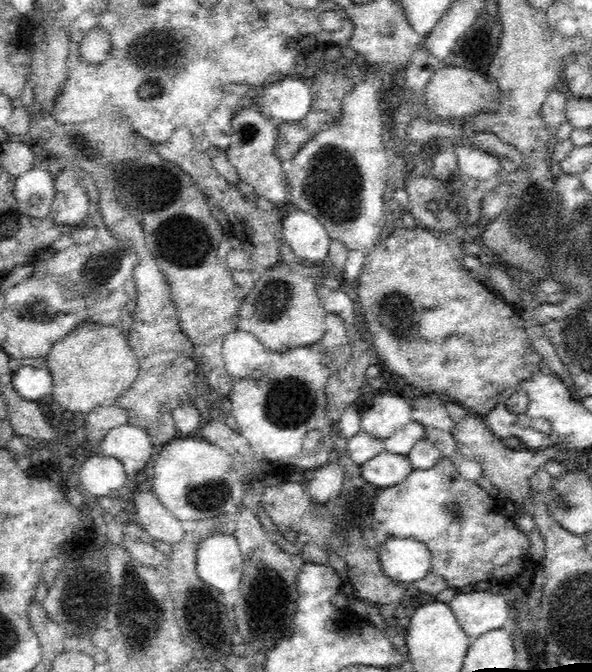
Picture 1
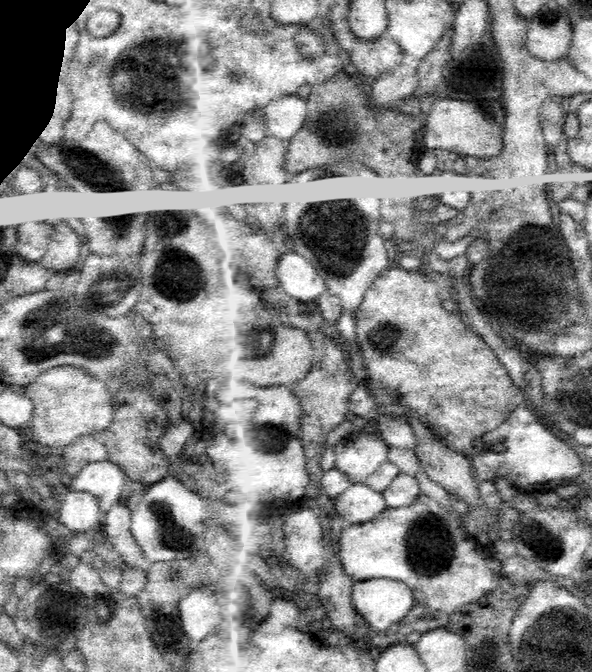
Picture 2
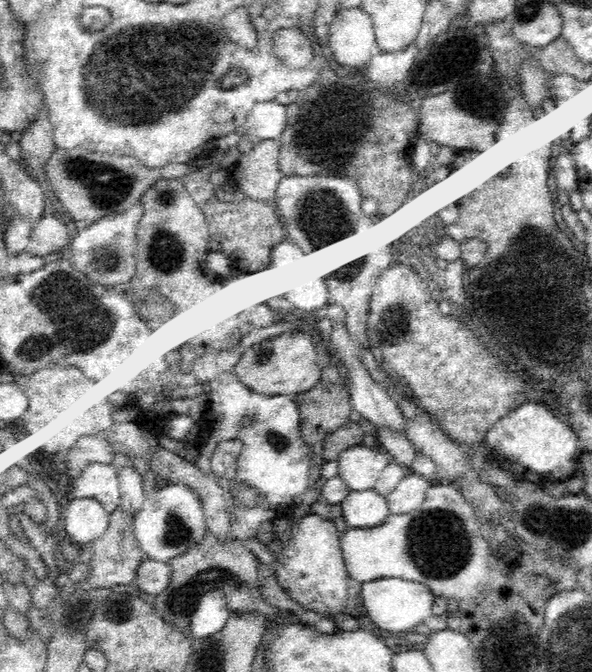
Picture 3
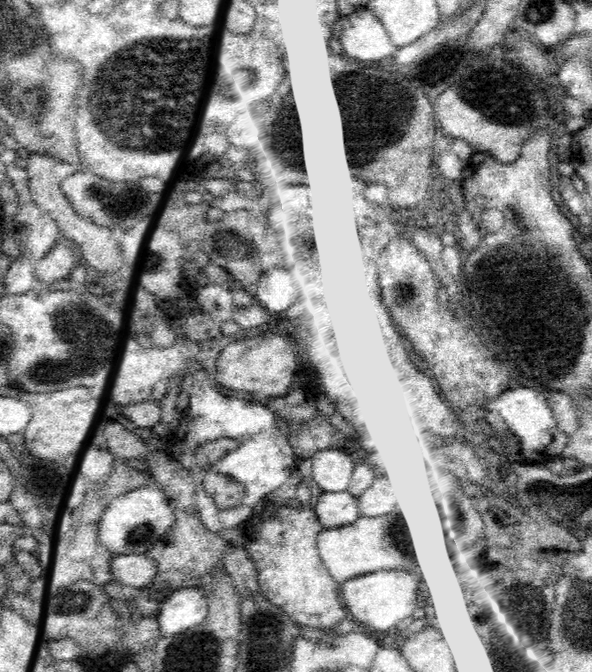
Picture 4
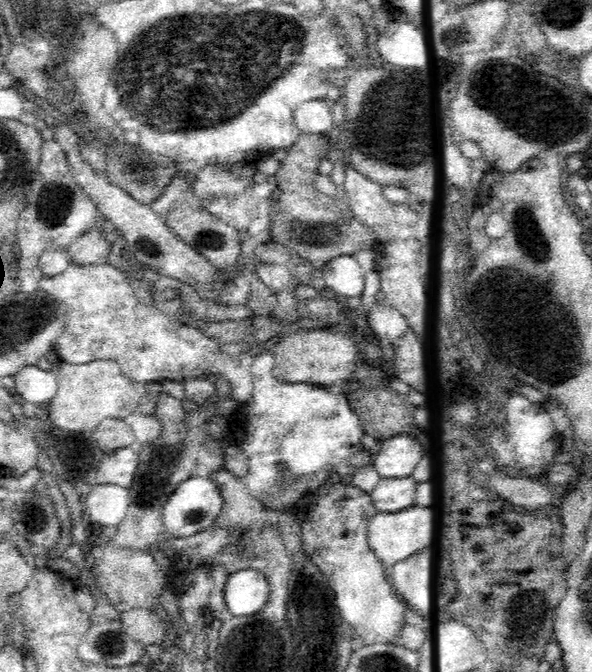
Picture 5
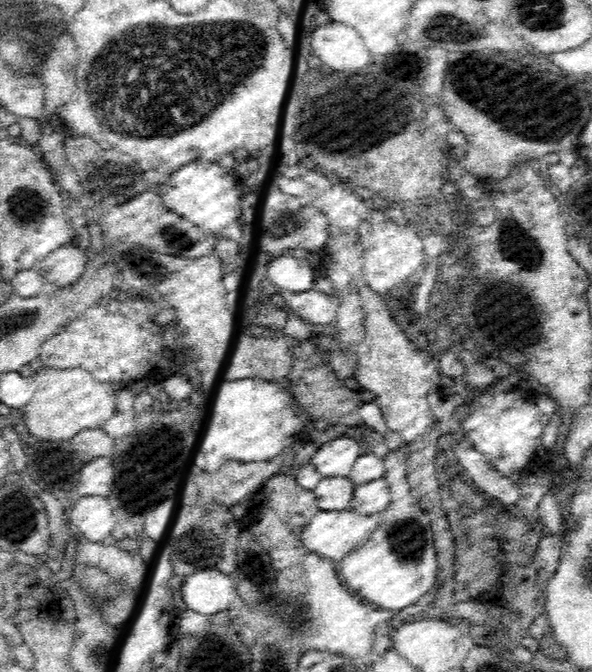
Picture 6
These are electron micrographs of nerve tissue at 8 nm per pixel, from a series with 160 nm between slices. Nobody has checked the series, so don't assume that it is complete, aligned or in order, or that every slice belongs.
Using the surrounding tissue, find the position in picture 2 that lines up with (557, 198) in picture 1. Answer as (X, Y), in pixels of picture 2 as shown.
(550, 245)

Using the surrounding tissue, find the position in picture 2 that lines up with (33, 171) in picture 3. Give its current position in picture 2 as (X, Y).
(46, 167)

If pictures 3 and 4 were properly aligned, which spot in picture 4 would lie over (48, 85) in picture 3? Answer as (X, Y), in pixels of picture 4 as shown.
(62, 100)

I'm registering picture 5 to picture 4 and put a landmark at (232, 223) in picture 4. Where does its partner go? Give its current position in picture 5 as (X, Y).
(293, 208)

